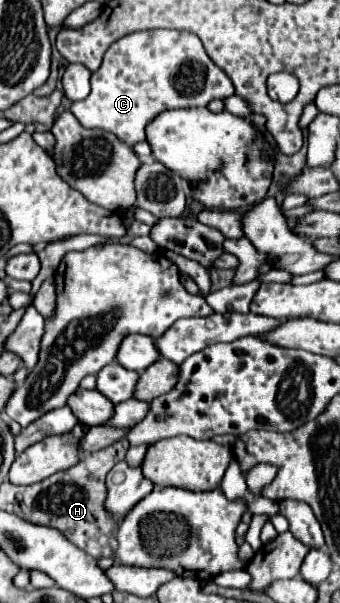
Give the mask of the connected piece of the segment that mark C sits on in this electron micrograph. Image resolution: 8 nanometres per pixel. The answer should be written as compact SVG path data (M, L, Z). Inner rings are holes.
M170 29L138 31L112 43L90 83L90 95L72 103L70 111L84 127L114 133L126 145L144 141L148 121L166 109L206 107L212 99L234 95L230 77L206 55L198 37Z

